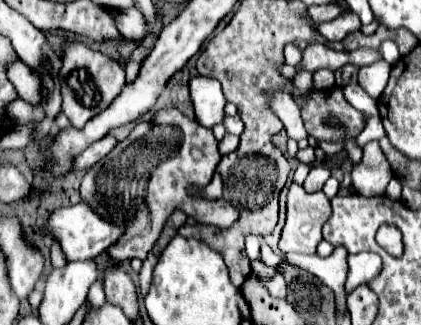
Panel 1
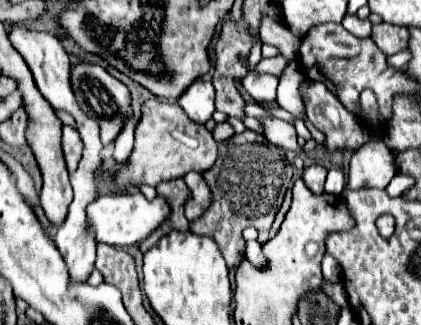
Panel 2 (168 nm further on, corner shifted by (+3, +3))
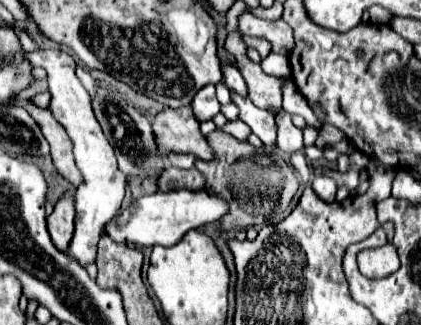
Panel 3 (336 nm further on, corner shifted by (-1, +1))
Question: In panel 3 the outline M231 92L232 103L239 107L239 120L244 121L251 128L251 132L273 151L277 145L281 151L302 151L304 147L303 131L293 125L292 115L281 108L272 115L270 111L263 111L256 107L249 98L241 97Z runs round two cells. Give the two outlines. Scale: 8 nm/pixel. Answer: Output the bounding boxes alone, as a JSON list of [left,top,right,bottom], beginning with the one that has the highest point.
[[230,91,278,151],[274,108,304,153]]

